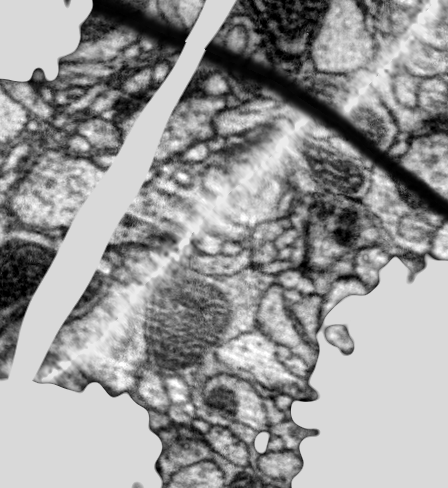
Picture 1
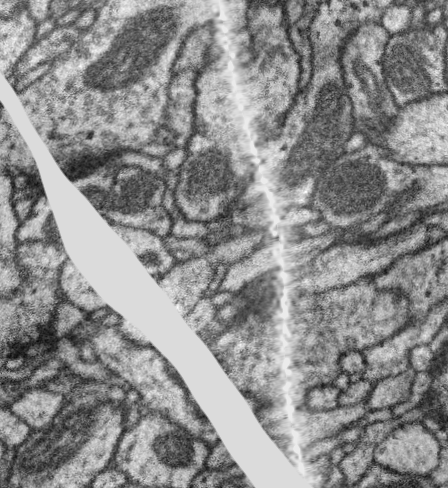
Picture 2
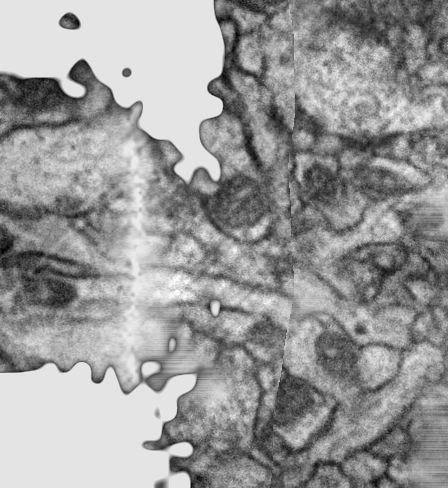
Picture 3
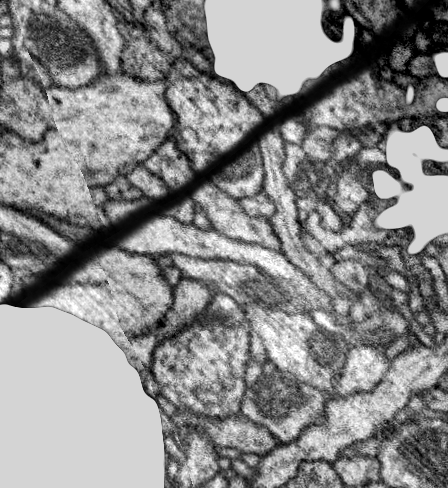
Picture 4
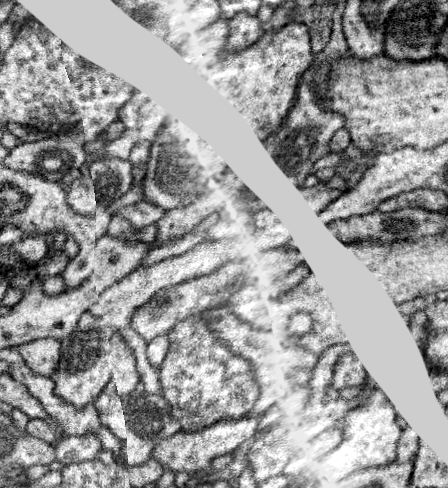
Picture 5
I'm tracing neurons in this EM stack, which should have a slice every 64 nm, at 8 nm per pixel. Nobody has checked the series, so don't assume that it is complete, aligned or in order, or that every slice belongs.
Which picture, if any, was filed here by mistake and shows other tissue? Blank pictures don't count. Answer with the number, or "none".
1

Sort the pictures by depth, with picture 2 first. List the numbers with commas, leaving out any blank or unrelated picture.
2, 5, 3, 4

